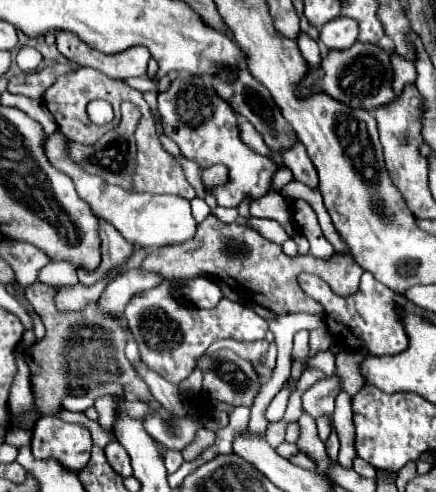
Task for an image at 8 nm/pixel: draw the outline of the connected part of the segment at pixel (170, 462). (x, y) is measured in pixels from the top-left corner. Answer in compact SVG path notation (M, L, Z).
M168 450L164 454L164 465L168 474L172 474L178 470L183 462L182 454L178 450Z

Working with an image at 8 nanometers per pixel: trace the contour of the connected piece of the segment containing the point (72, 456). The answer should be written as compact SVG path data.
M40 418L32 430L32 456L36 460L58 460L60 466L72 472L86 468L90 460L90 432L76 424L66 424L60 418Z

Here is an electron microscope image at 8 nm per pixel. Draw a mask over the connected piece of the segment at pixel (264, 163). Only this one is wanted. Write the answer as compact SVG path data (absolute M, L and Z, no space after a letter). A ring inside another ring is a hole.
M180 74L176 80L172 80L172 86L166 92L158 94L158 112L162 118L164 134L178 144L180 152L188 160L194 160L200 166L228 166L228 184L216 187L214 194L218 206L238 208L238 204L246 196L258 200L268 192L276 164L268 156L256 154L240 140L234 110L220 96L216 96L212 88L206 88L202 84L202 78Z

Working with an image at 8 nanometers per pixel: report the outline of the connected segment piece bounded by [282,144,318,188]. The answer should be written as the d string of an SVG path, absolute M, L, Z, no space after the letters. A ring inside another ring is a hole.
M296 144L294 148L290 148L290 152L282 152L284 164L292 170L294 180L310 186L310 188L318 188L318 174L314 172L314 164L310 162L306 148L302 144Z

